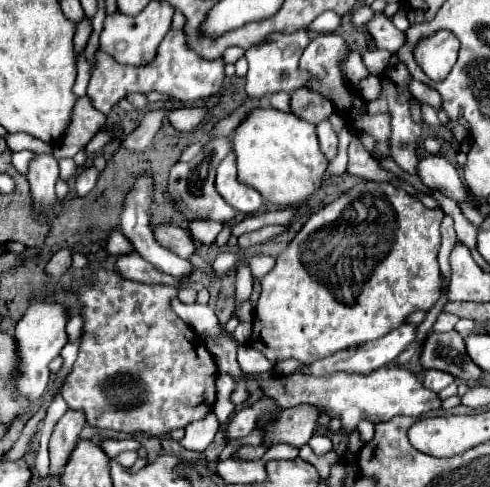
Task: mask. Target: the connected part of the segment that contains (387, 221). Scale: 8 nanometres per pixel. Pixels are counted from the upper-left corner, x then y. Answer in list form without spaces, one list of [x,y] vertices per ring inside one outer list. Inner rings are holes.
[[[370,181],[358,183],[348,193],[340,195],[334,203],[330,203],[324,209],[320,209],[318,213],[314,213],[306,221],[306,225],[300,229],[300,233],[294,237],[294,241],[280,253],[274,269],[262,279],[262,293],[258,297],[256,309],[254,309],[254,313],[256,313],[254,327],[258,327],[260,341],[268,349],[258,349],[258,351],[262,351],[266,355],[266,359],[274,365],[280,361],[286,361],[286,359],[296,359],[300,363],[312,363],[314,359],[328,357],[350,345],[360,345],[360,343],[366,343],[366,341],[372,341],[372,339],[378,339],[378,337],[390,333],[394,327],[400,327],[404,323],[404,319],[414,311],[430,311],[436,305],[436,301],[440,299],[440,291],[442,291],[442,271],[440,271],[438,259],[436,259],[438,249],[440,249],[440,223],[442,223],[442,209],[428,209],[420,201],[416,201],[412,195],[408,195],[404,189],[398,189],[390,183],[370,183]]]

